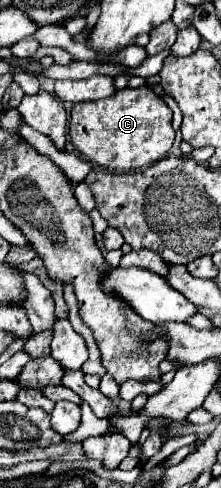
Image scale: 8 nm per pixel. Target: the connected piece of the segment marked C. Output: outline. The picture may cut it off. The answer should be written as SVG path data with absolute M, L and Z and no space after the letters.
M127 87L99 101L75 103L71 111L69 135L77 151L91 163L109 171L133 171L143 165L157 163L167 155L175 141L171 119L173 111L149 87Z

